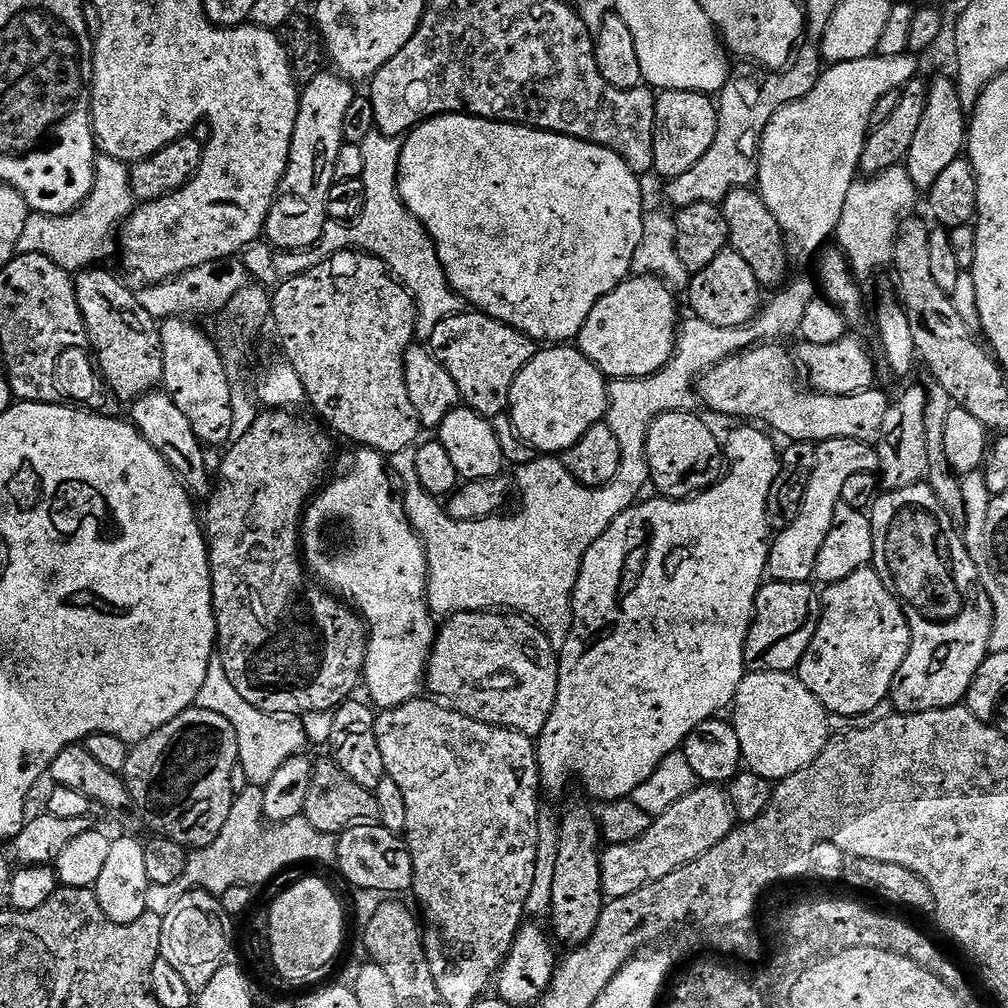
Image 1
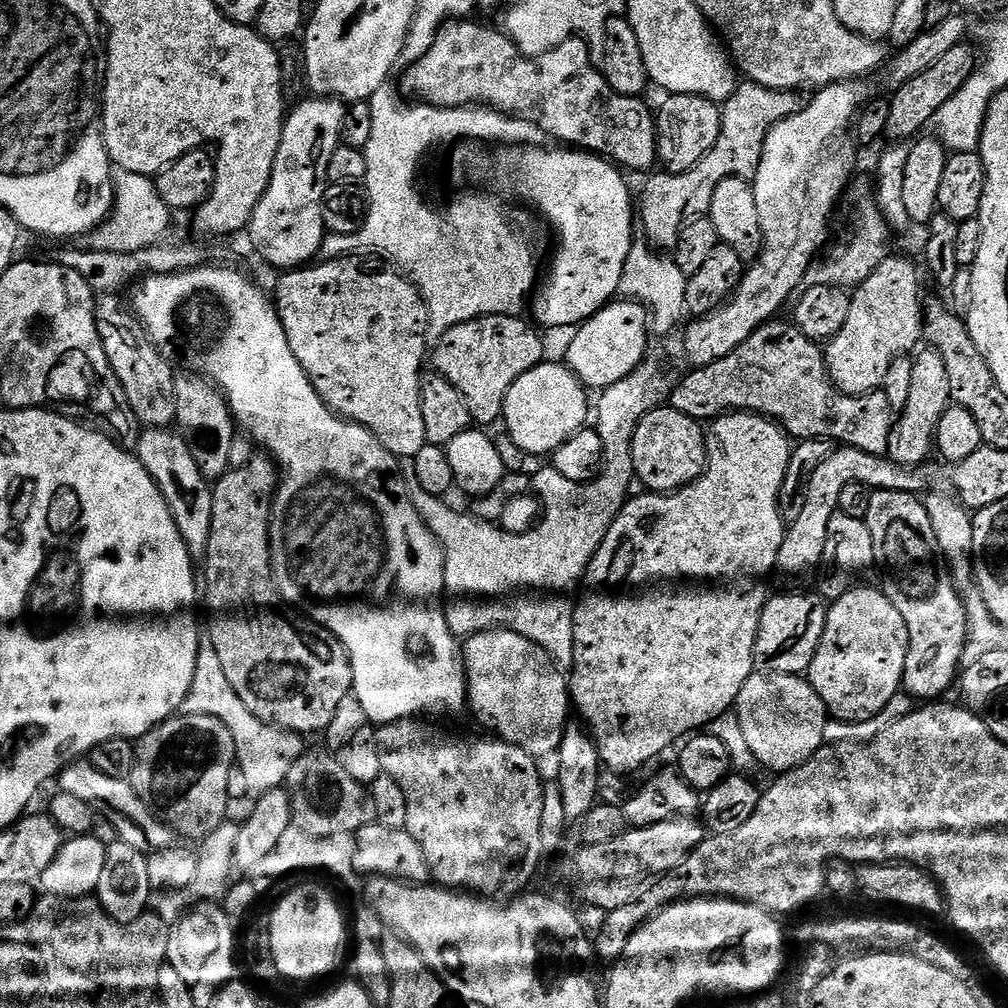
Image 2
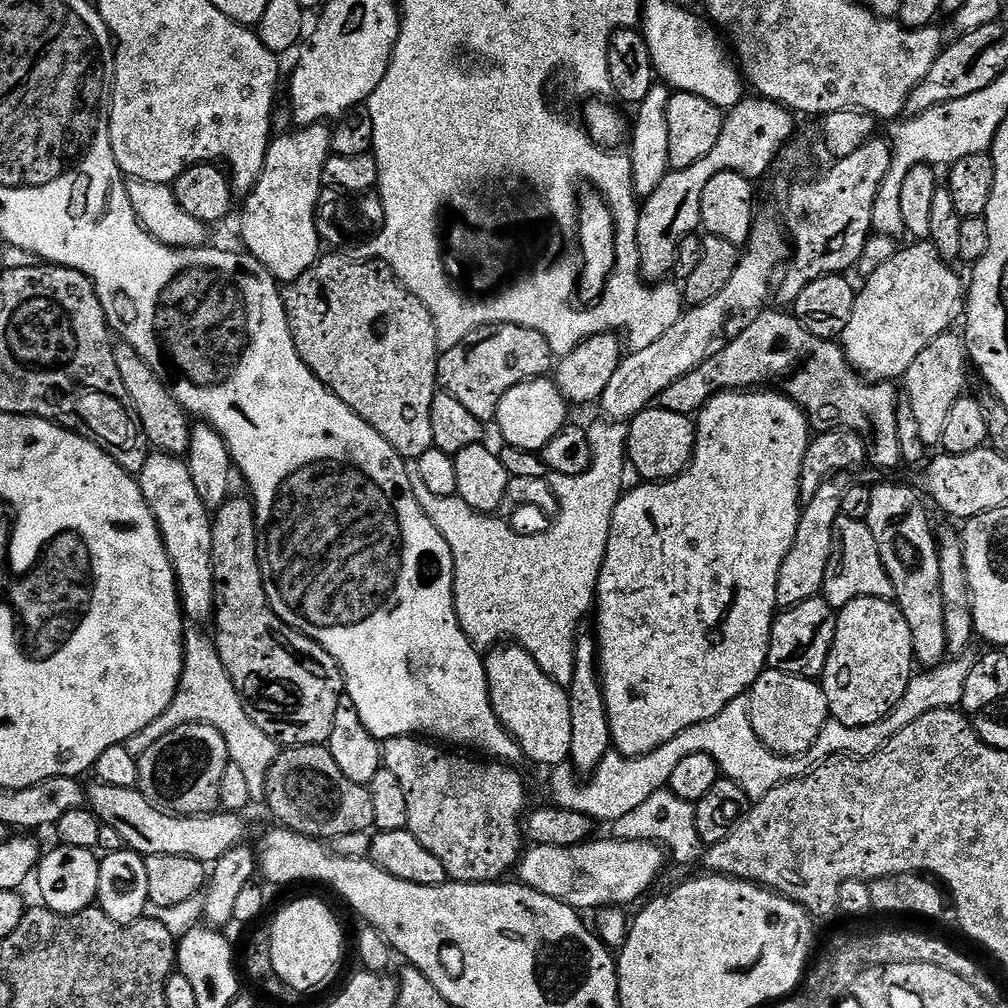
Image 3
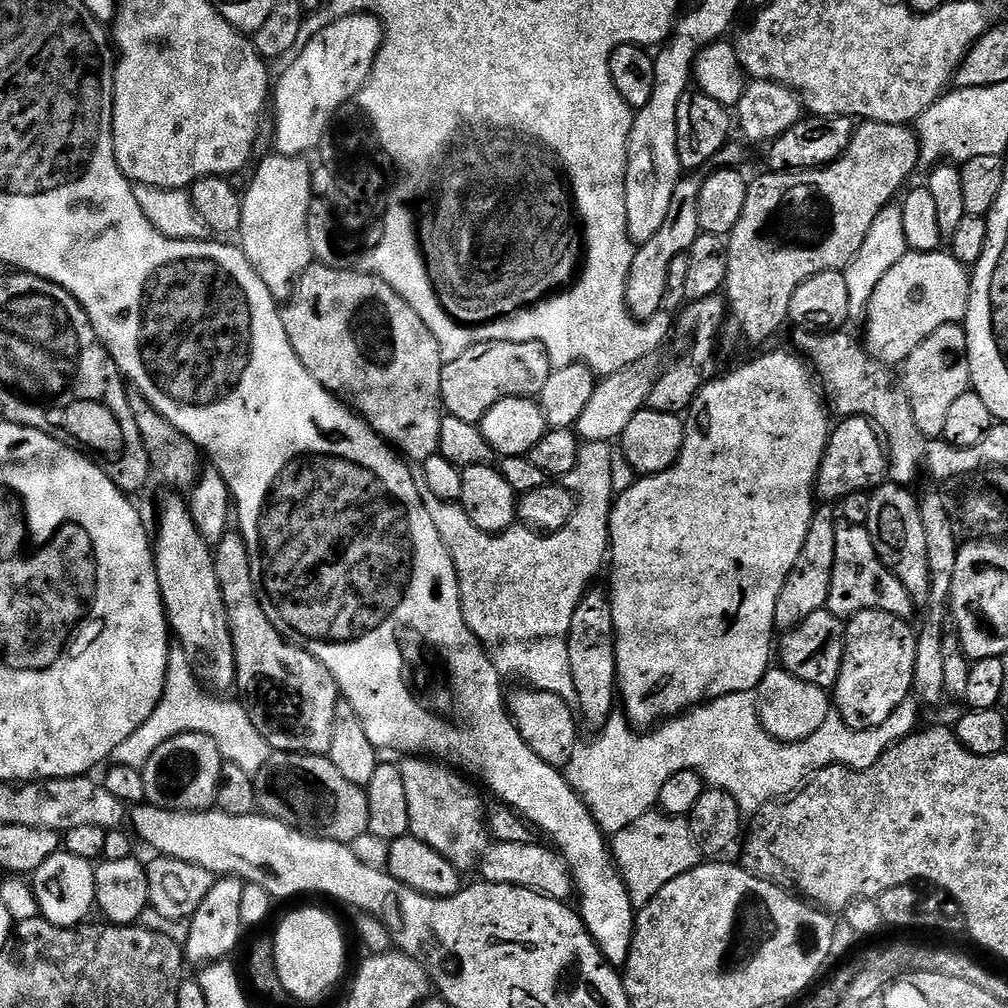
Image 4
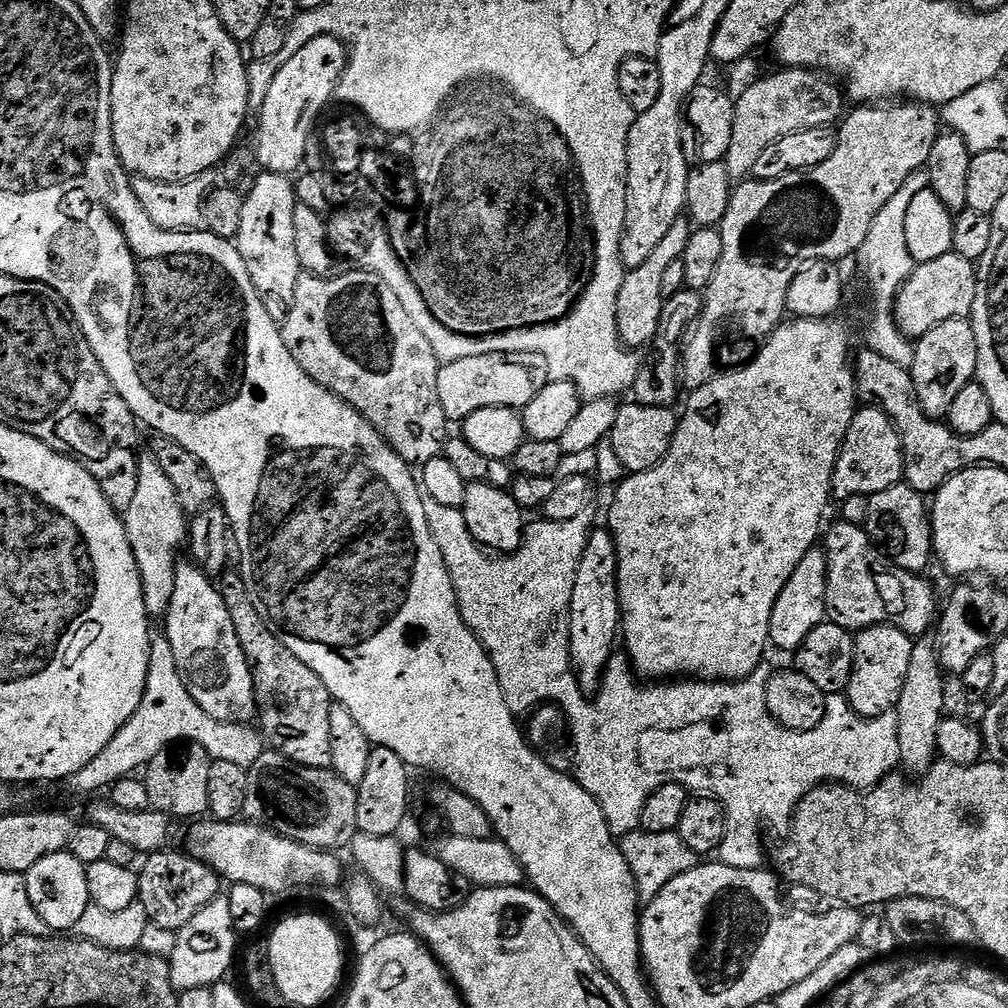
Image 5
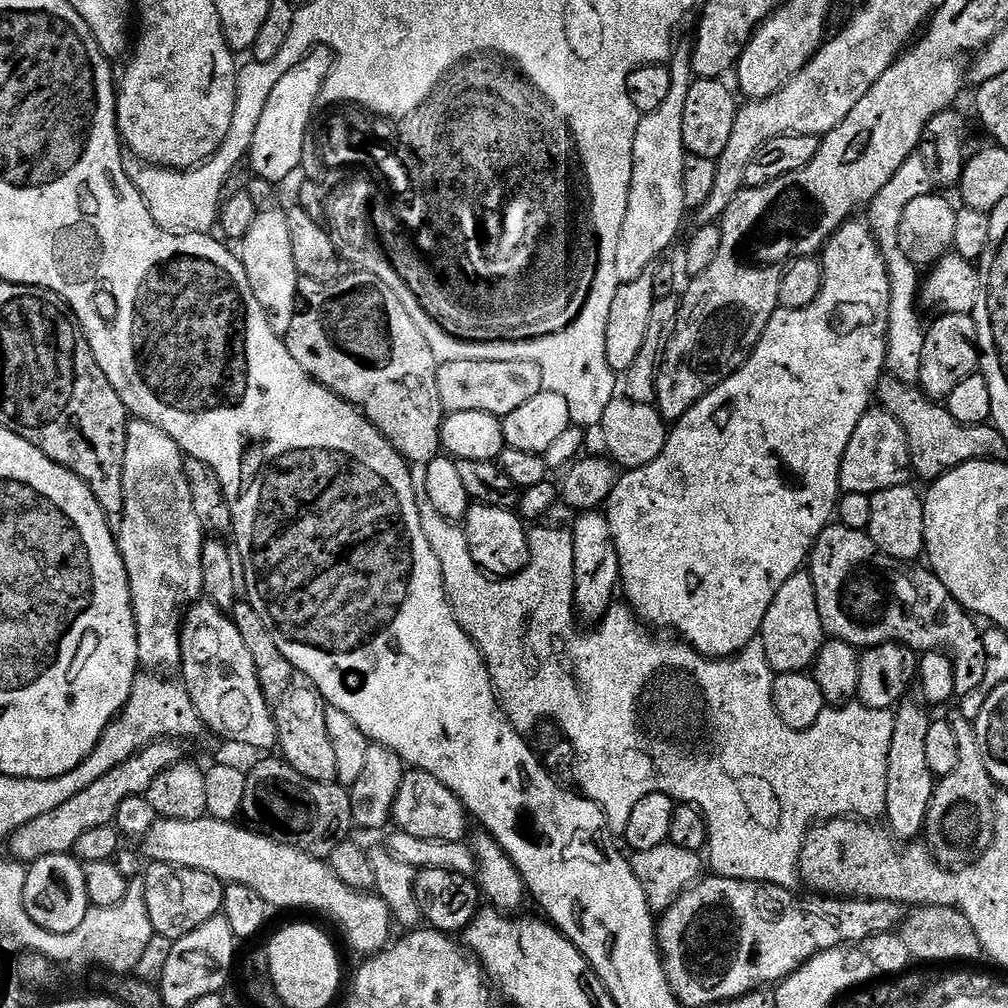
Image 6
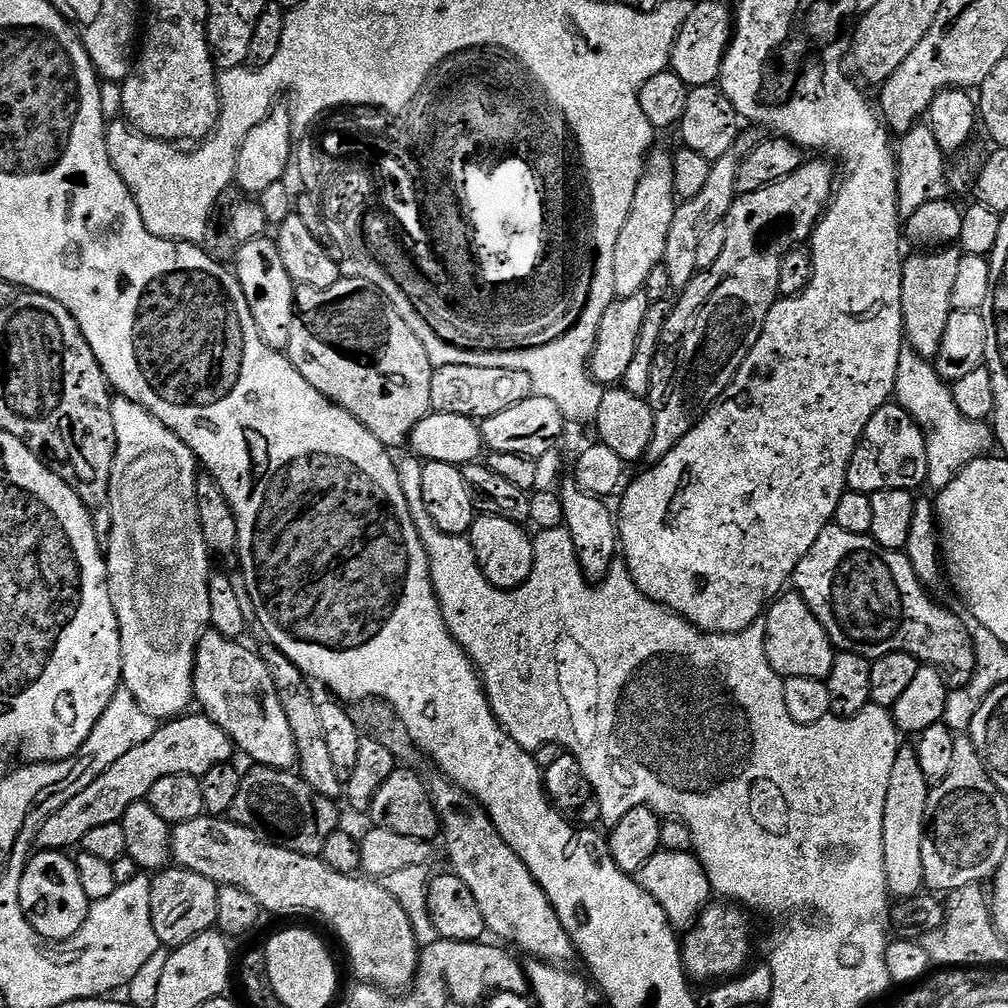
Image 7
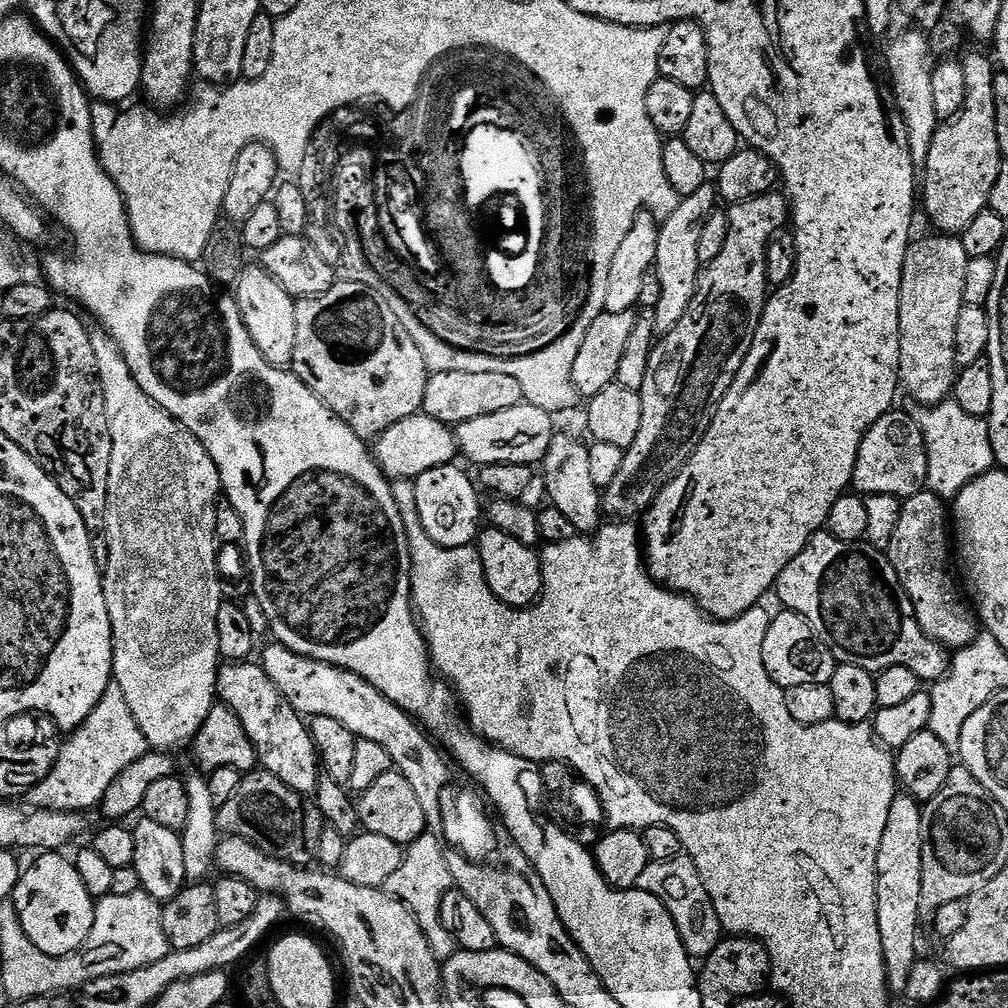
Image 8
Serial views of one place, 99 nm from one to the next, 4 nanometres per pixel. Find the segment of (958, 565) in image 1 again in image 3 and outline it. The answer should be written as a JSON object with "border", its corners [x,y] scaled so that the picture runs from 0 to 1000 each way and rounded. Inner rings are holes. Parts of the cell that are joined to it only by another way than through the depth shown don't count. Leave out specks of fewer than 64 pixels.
{"border":[[[893,480],[868,481],[859,519],[867,530],[867,538],[871,538],[871,550],[889,586],[887,598],[895,605],[899,617],[903,617],[906,652],[917,658],[914,660],[929,661],[938,654],[939,643],[931,532],[928,527],[925,529],[921,508],[913,497],[914,489],[910,488]]]}

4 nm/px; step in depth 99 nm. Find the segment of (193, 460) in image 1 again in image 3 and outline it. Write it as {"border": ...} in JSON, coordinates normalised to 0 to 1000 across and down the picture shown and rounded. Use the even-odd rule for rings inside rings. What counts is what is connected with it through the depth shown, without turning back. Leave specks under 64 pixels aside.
{"border":[[[152,447],[137,469],[137,479],[155,515],[165,550],[175,570],[175,588],[179,591],[179,606],[190,617],[209,616],[212,611],[212,565],[210,564],[211,509],[196,494],[196,485],[188,474],[186,459],[180,453]]]}

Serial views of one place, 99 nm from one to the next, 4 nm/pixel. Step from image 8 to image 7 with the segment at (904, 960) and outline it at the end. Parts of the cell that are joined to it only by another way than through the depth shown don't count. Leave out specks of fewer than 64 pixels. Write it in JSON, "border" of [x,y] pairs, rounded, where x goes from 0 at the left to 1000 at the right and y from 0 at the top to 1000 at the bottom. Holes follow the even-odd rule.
{"border":[[[893,741],[891,750],[887,752],[887,764],[883,767],[883,780],[879,784],[879,808],[875,812],[875,847],[879,859],[879,875],[882,886],[889,891],[912,889],[918,880],[915,839],[922,785],[923,779],[915,768],[908,741]]]}

